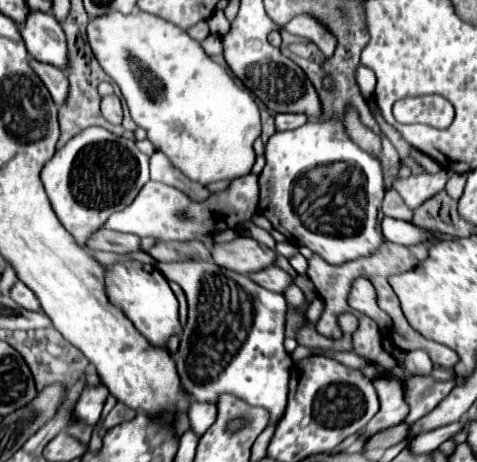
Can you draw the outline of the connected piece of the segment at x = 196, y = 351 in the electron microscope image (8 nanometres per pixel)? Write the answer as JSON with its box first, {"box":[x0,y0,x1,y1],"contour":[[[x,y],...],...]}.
{"box":[155,261,293,423],"contour":[[[179,261],[155,265],[169,281],[175,281],[187,295],[189,321],[181,335],[179,351],[175,353],[177,371],[183,389],[197,401],[217,403],[219,393],[231,393],[253,407],[265,407],[271,413],[271,423],[279,421],[287,405],[289,371],[293,367],[291,357],[283,349],[285,337],[285,313],[287,301],[283,295],[265,291],[253,283],[247,275],[217,267],[213,261]]]}

